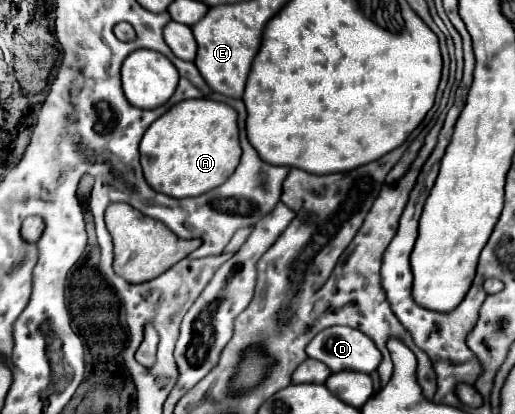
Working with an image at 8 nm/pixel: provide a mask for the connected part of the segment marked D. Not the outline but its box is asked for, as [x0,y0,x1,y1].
[307,326,381,374]

